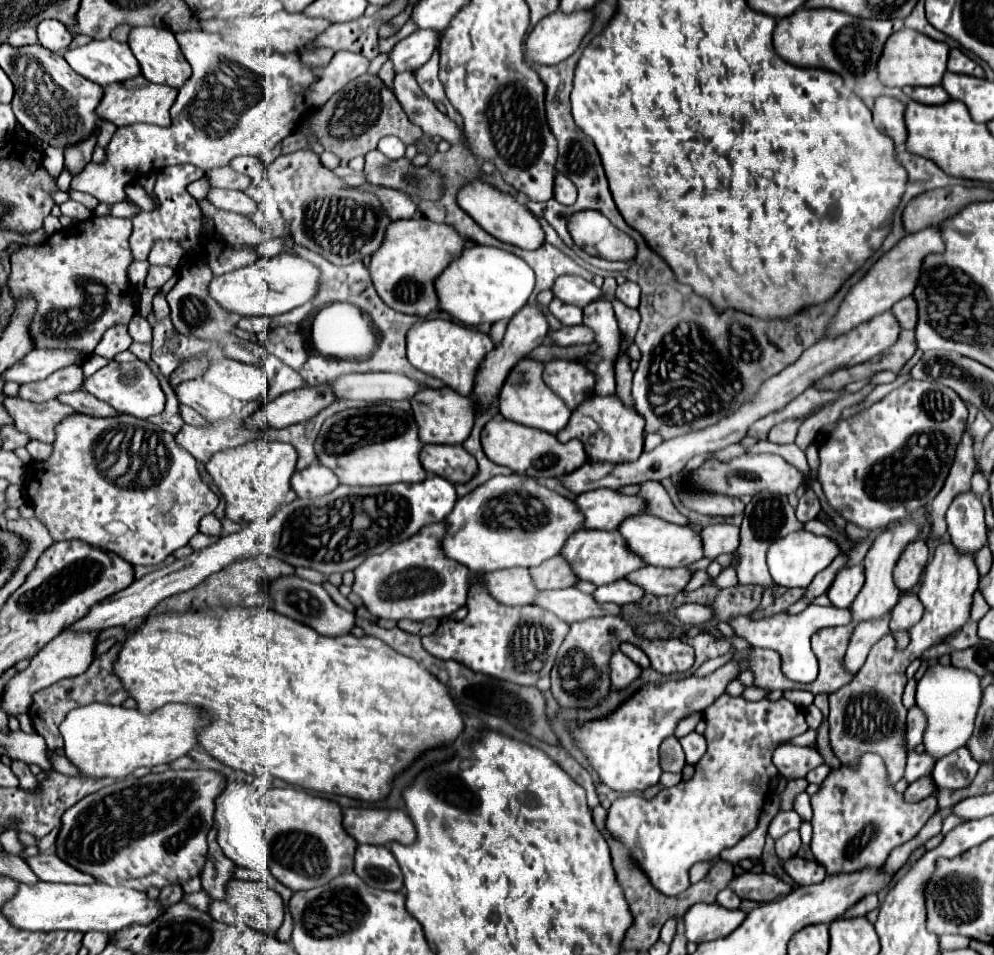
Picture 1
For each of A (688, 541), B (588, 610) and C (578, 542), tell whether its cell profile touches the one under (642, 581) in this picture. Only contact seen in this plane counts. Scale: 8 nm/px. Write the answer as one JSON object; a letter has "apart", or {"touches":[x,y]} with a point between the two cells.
{"A":{"touches":[665,567]},"B":"apart","C":{"touches":[634,569]}}

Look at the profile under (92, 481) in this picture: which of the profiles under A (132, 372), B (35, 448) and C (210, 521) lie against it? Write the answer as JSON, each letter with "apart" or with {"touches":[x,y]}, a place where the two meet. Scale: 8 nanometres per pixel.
{"A":{"touches":[134,415]},"B":{"touches":[47,457]},"C":{"touches":[202,518]}}

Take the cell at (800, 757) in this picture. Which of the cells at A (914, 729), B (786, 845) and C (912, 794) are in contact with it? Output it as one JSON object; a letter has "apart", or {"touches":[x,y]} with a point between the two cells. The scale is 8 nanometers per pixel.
{"A":"apart","B":"apart","C":"apart"}

